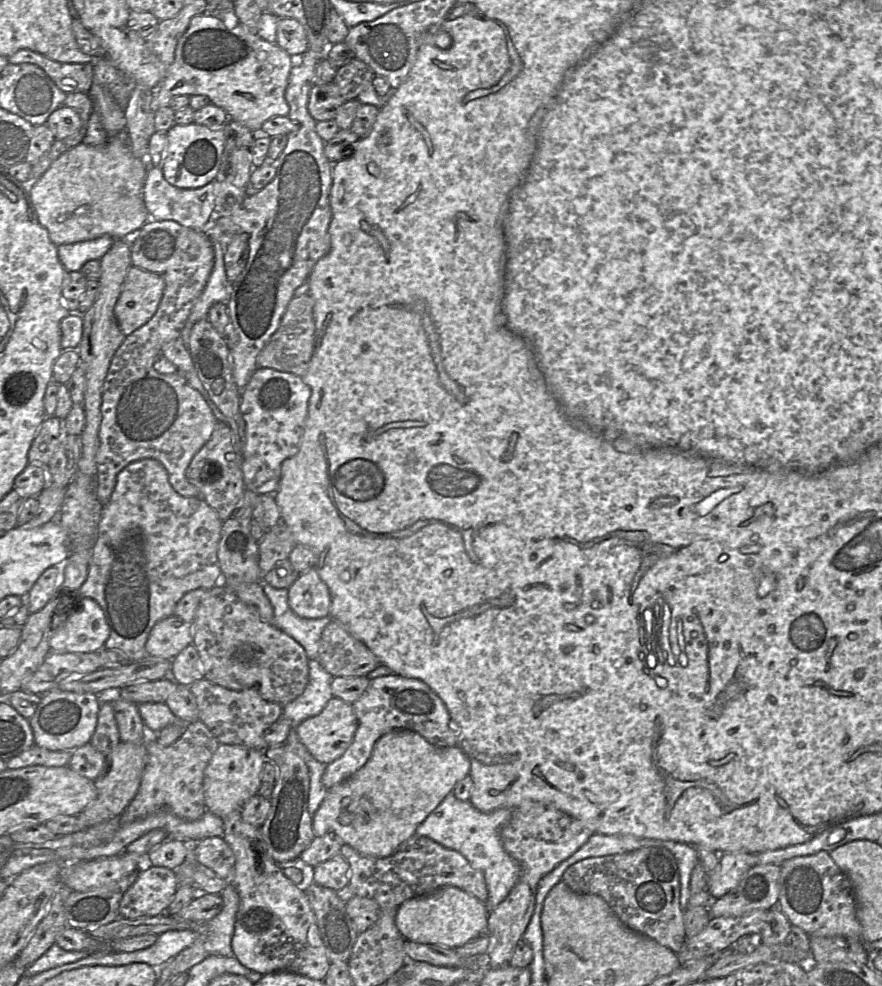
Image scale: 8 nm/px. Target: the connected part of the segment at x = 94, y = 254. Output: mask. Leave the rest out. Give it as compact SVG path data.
M101 236L96 239L57 246L58 257L67 271L81 271L90 260L100 260L111 248L115 239Z

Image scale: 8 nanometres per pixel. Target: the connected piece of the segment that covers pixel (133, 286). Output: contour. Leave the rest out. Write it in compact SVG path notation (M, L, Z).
M131 266L122 284L114 313L121 331L129 335L155 314L165 288L157 273Z

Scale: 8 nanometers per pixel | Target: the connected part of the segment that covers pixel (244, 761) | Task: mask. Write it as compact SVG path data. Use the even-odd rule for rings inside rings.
M219 744L204 772L203 793L206 809L224 818L258 794L261 773L266 761L263 751L242 745Z

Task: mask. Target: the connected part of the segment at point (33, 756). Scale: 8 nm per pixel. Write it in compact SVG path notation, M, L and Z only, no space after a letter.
M34 744L26 751L5 762L8 769L18 769L32 765L61 767L68 765L71 756L72 751L52 751Z

